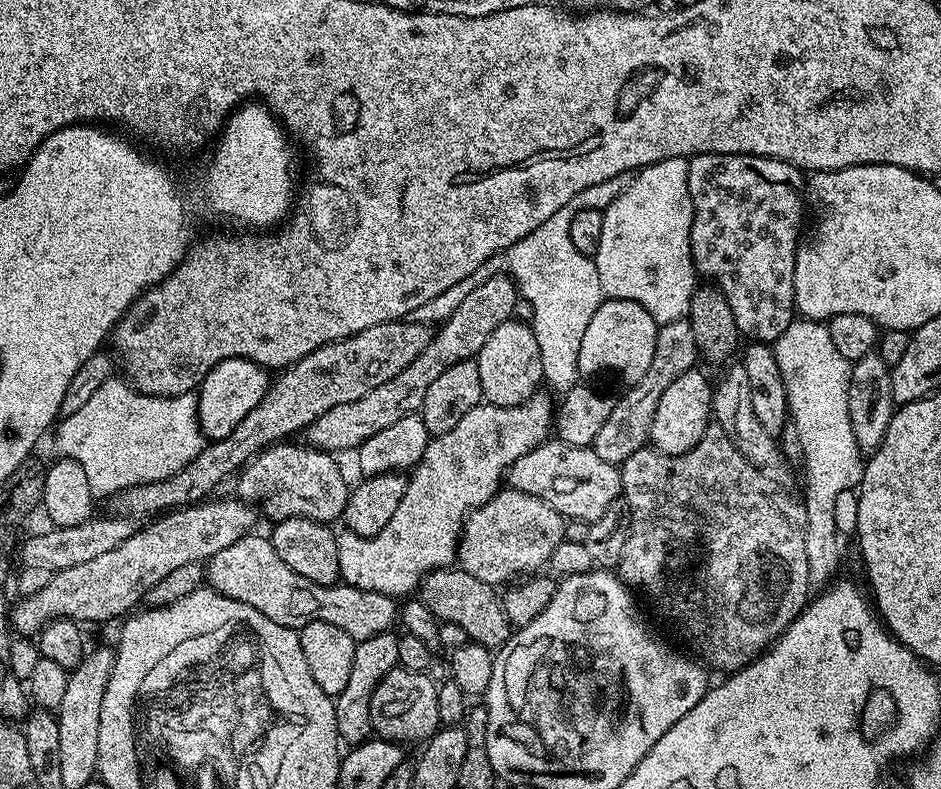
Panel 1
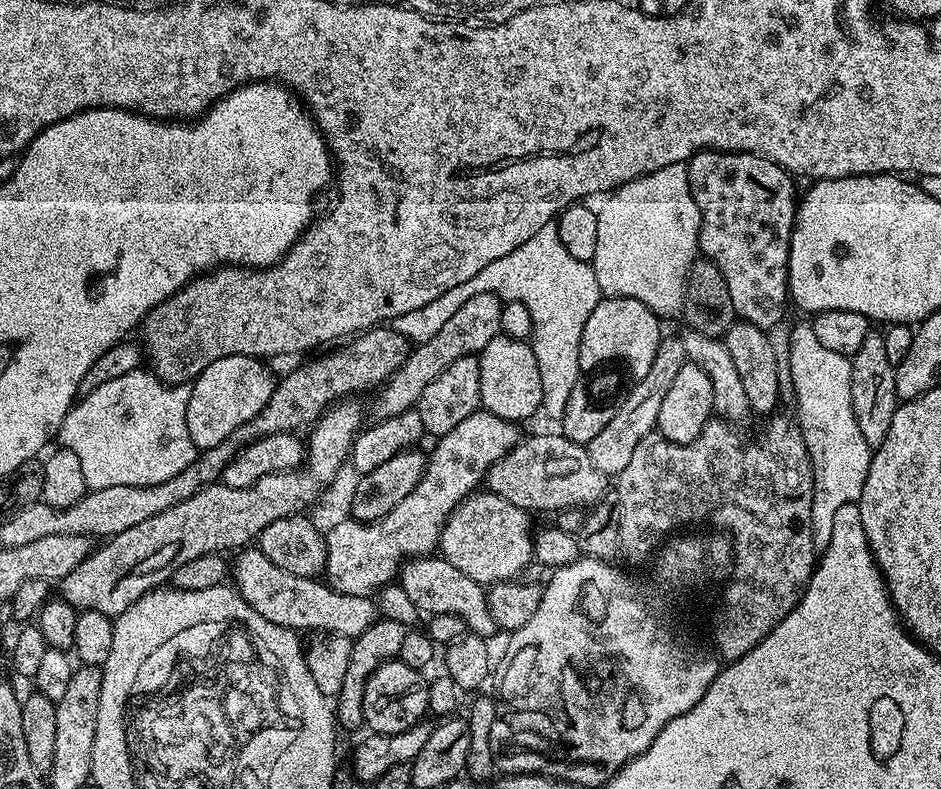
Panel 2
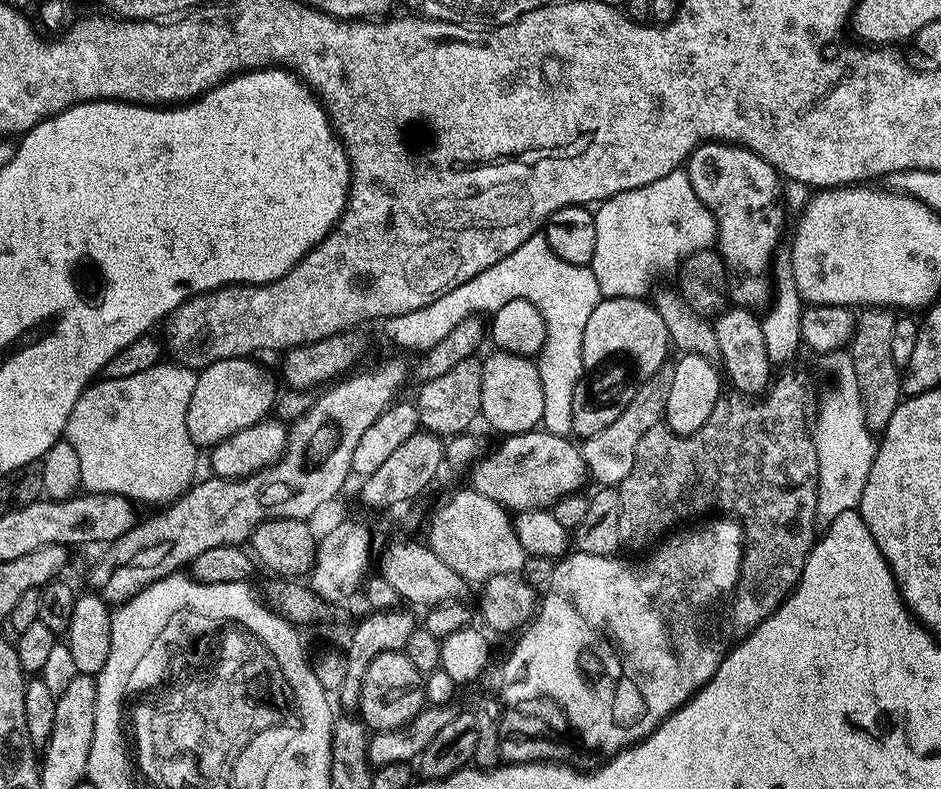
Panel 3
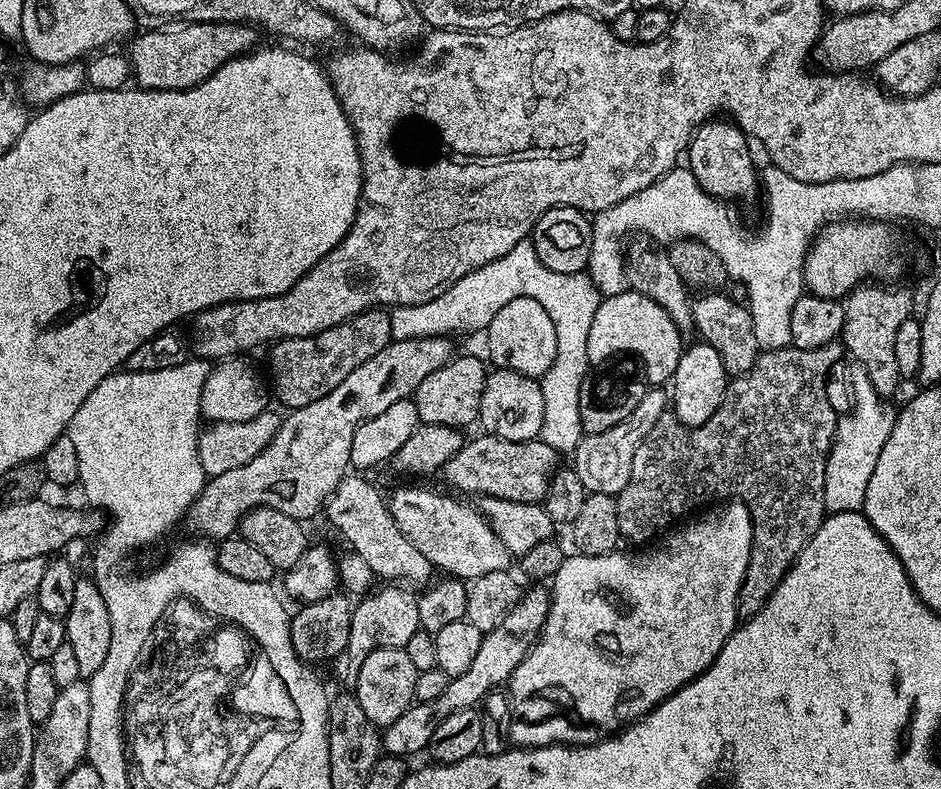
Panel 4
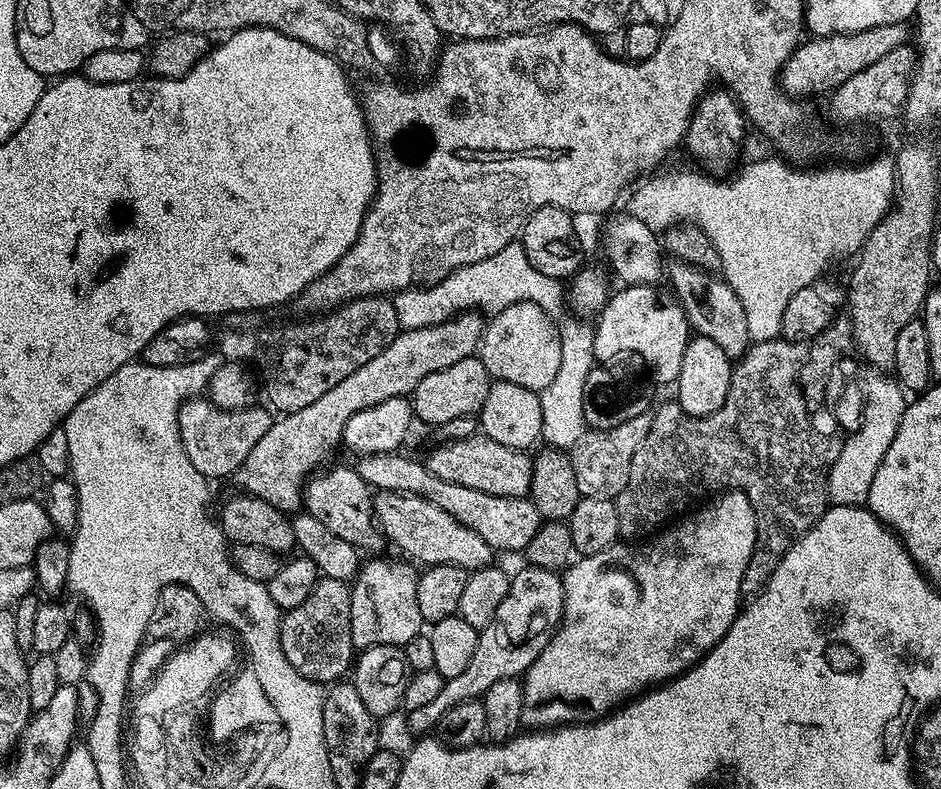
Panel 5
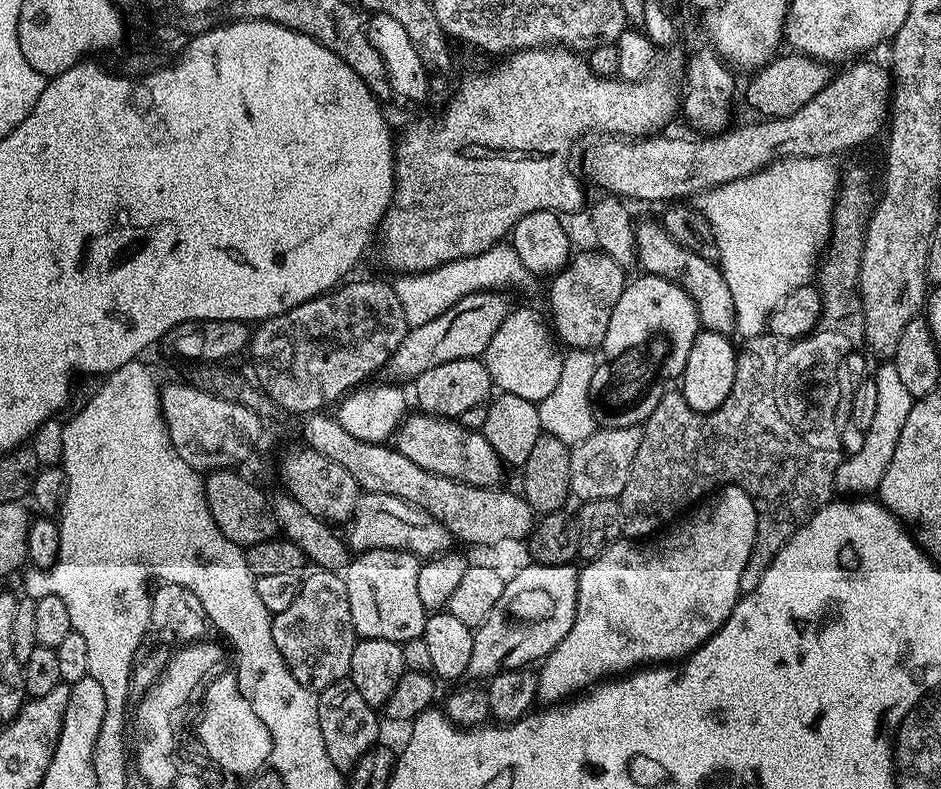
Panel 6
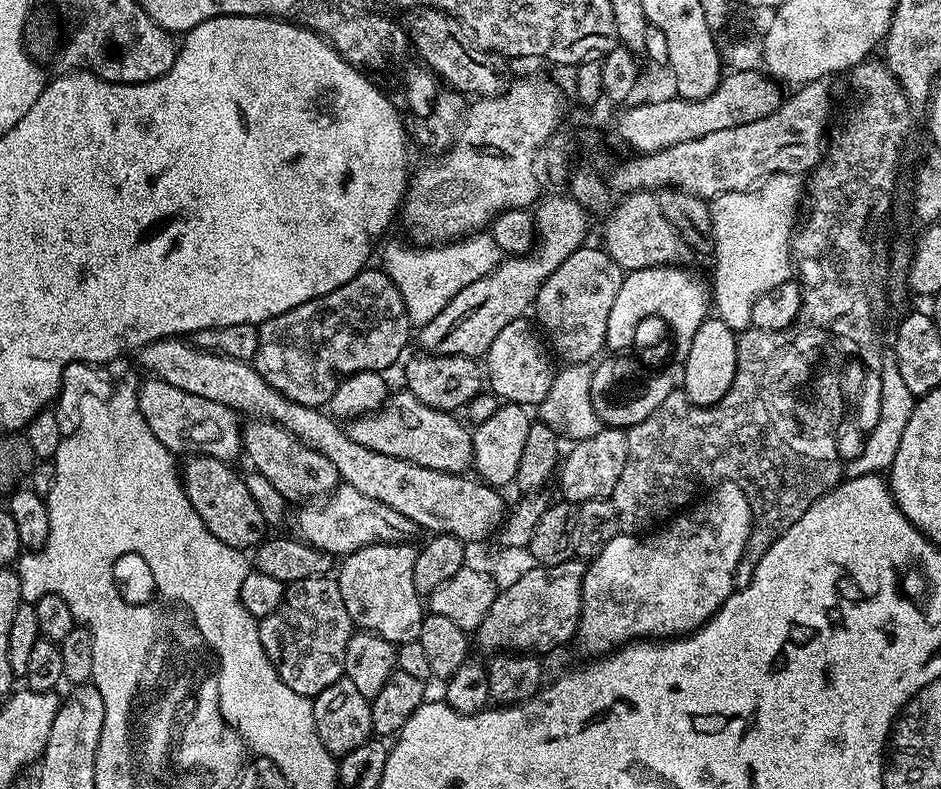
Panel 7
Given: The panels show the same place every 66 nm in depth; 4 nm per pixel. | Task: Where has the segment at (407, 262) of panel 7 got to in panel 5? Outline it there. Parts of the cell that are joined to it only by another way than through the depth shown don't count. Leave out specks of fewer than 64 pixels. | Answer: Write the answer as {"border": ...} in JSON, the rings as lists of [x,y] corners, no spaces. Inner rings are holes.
{"border":[[[513,242],[482,262],[454,270],[436,284],[405,288],[403,292],[395,293],[391,301],[401,329],[409,332],[444,323],[457,313],[479,310],[484,314],[495,314],[518,302],[537,303],[545,311],[556,314],[563,304],[565,307],[566,288],[561,281],[542,274],[542,270],[534,270],[534,266],[530,266],[530,258],[526,258],[523,243]]]}

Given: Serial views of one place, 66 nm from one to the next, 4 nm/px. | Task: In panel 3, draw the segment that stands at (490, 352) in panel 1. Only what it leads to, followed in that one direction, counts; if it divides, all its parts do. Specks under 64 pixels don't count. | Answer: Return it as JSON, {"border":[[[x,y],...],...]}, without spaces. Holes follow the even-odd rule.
{"border":[[[501,350],[493,353],[482,360],[482,420],[504,436],[539,429],[542,424],[542,378],[537,361],[518,353]]]}

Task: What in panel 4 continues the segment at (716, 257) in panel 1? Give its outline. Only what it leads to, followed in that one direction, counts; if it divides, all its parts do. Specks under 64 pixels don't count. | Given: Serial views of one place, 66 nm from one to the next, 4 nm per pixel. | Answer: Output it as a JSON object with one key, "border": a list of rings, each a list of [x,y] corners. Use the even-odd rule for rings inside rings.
{"border":[[[728,118],[707,120],[692,134],[692,141],[686,149],[686,166],[698,178],[698,186],[706,194],[718,197],[725,202],[752,200],[758,196],[758,168],[752,161],[752,152],[748,149],[749,137]]]}

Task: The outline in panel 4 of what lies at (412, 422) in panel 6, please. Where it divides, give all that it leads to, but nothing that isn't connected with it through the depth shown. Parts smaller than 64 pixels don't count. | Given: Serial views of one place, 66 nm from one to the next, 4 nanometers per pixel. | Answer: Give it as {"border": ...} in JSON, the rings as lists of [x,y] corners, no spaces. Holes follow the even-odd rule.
{"border":[[[480,434],[477,440],[469,439],[465,442],[462,450],[458,450],[458,454],[454,454],[454,458],[450,458],[445,462],[442,476],[445,476],[457,488],[457,490],[455,489],[457,493],[473,492],[473,497],[476,498],[489,496],[506,502],[539,504],[545,499],[548,493],[549,481],[552,479],[553,473],[557,471],[556,459],[558,459],[558,453],[555,449],[539,438],[527,440],[526,442],[510,442],[506,438]]]}

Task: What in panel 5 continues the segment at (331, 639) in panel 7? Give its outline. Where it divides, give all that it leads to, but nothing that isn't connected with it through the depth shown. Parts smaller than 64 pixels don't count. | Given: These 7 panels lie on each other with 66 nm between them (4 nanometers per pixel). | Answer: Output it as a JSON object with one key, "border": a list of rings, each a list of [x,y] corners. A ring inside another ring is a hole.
{"border":[[[334,578],[317,579],[310,594],[298,606],[287,609],[280,621],[280,641],[286,662],[306,678],[321,686],[339,681],[344,671],[354,664],[350,602],[352,590],[347,583]]]}

